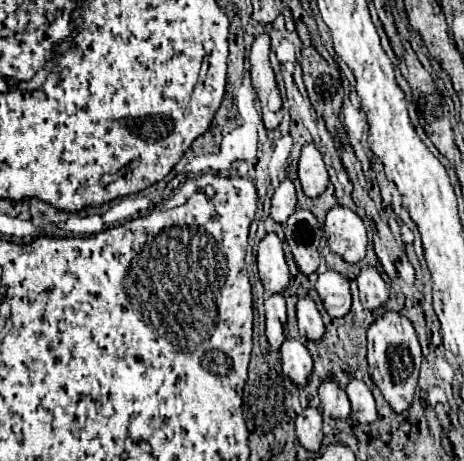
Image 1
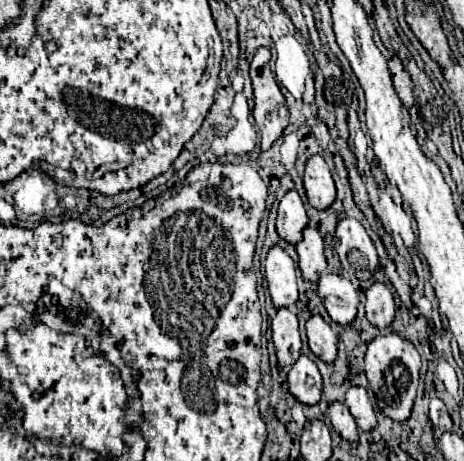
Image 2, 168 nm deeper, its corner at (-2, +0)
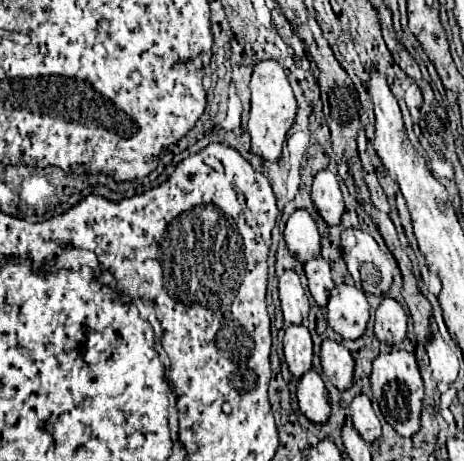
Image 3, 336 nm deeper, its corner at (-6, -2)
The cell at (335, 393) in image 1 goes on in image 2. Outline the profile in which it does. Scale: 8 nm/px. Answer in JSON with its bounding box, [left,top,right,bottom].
[328,403,358,443]

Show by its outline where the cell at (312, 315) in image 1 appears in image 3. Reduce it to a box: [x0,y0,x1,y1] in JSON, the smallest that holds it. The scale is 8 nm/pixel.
[320,339,354,389]

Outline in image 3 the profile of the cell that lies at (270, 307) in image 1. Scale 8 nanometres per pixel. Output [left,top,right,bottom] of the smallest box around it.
[284,325,312,377]

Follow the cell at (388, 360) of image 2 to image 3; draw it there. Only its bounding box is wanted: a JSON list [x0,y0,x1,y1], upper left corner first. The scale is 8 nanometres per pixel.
[372,351,422,437]

